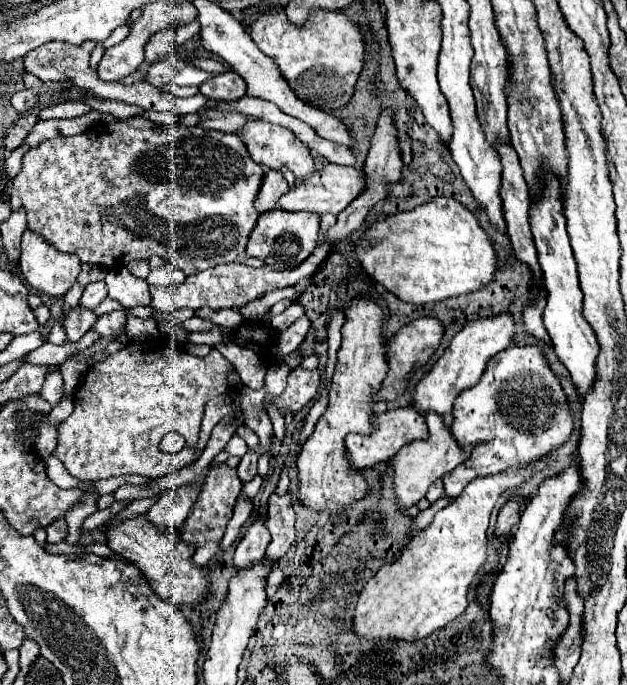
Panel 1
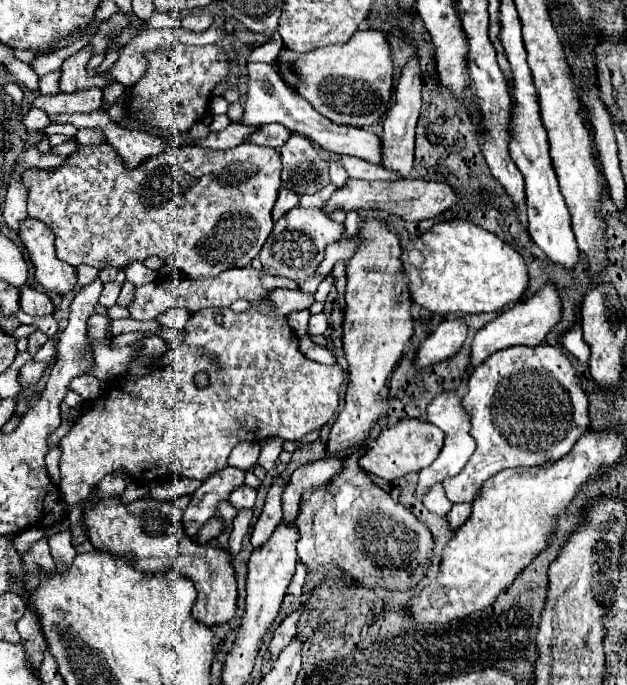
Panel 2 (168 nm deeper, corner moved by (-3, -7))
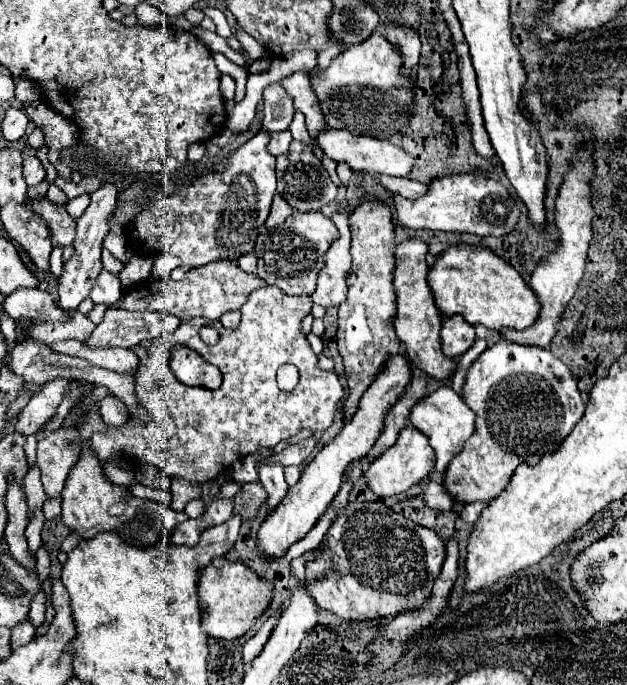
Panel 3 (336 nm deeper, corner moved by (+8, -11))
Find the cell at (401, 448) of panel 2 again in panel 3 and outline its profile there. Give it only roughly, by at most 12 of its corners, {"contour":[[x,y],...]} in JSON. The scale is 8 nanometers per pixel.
{"contour":[[413,426],[363,472],[381,498],[427,480],[433,452]]}

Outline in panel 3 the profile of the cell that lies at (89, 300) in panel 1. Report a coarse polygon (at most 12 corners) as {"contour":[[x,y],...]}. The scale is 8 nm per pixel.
{"contour":[[101,270],[91,290],[95,304],[117,302],[121,292],[119,276]]}

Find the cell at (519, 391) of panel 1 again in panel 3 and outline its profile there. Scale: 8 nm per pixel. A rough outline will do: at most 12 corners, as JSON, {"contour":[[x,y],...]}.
{"contour":[[491,344],[461,398],[453,502],[489,502],[559,448],[585,402],[537,346]]}

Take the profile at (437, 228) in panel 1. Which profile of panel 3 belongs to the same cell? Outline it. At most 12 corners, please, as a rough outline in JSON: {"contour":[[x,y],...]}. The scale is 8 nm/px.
{"contour":[[447,246],[429,268],[441,314],[523,330],[539,302],[491,248]]}

